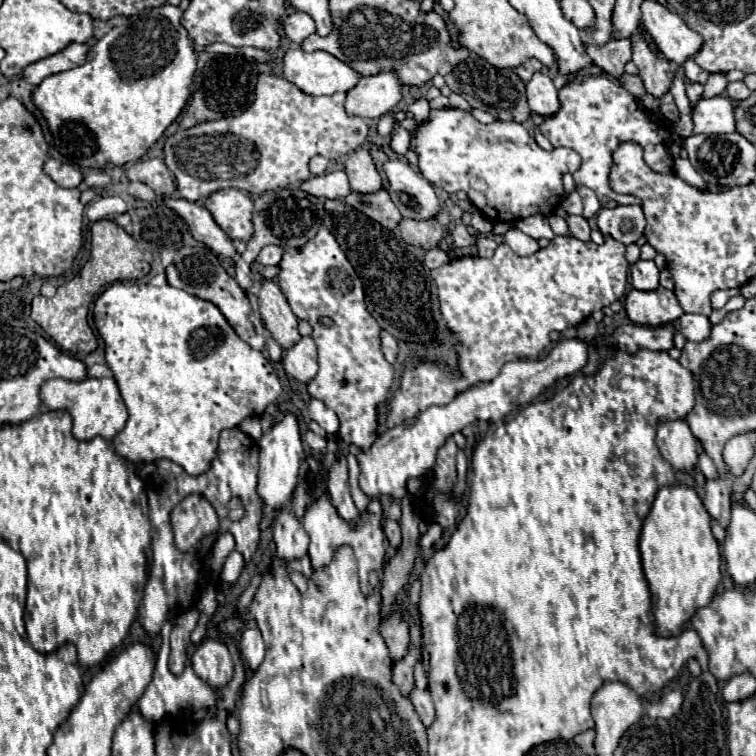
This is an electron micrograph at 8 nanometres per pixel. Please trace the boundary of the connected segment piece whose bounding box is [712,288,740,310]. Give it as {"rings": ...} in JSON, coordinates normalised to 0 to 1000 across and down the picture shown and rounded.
{"rings":[[[968,381],[968,384],[947,384],[947,386],[942,389],[942,407],[944,407],[944,410],[958,407],[958,402],[960,402],[968,392],[976,392],[976,389],[979,389],[976,381]]]}

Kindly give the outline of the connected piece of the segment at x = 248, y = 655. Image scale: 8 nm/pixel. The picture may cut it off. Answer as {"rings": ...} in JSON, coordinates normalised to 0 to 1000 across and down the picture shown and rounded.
{"rings":[[[325,820],[317,844],[317,862],[333,886],[339,886],[347,878],[349,860],[349,847],[344,841],[344,831],[339,831],[339,820]]]}

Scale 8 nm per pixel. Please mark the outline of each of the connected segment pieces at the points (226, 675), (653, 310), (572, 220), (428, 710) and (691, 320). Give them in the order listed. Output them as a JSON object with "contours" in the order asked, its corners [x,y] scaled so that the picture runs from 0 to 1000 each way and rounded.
{"contours":[[[[283,844],[267,847],[259,854],[259,860],[254,862],[251,873],[254,873],[257,889],[267,899],[280,905],[283,910],[299,907],[310,894],[307,868],[304,868],[299,852],[291,847],[283,847]]],[[[876,378],[865,386],[836,384],[825,397],[825,407],[833,426],[849,431],[876,431],[897,423],[905,415],[892,386]]],[[[738,275],[738,280],[735,283],[741,283],[741,286],[746,286],[749,288],[749,294],[751,294],[751,299],[754,299],[754,310],[759,310],[765,317],[770,317],[770,320],[778,320],[780,317],[780,299],[778,299],[778,294],[770,288],[770,286],[751,286],[743,275]]],[[[548,910],[540,921],[558,952],[558,958],[566,963],[571,955],[577,951],[575,934],[571,931],[571,918],[569,918],[567,911],[556,913]]],[[[905,415],[899,421],[899,439],[905,442],[907,450],[918,450],[918,452],[934,450],[939,437],[942,437],[942,429],[939,429],[939,423],[934,418]]]]}

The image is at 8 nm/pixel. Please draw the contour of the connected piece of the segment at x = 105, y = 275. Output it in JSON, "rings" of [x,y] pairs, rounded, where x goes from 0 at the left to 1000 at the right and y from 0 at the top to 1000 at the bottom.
{"rings":[[[132,291],[122,299],[120,304],[119,344],[111,349],[95,370],[79,378],[71,394],[48,392],[42,397],[42,421],[56,431],[56,437],[87,466],[124,466],[130,450],[116,429],[116,410],[124,392],[146,378],[153,370],[180,370],[198,360],[198,349],[190,344],[188,331],[180,325],[180,317],[164,302],[159,302],[148,291]]]}

